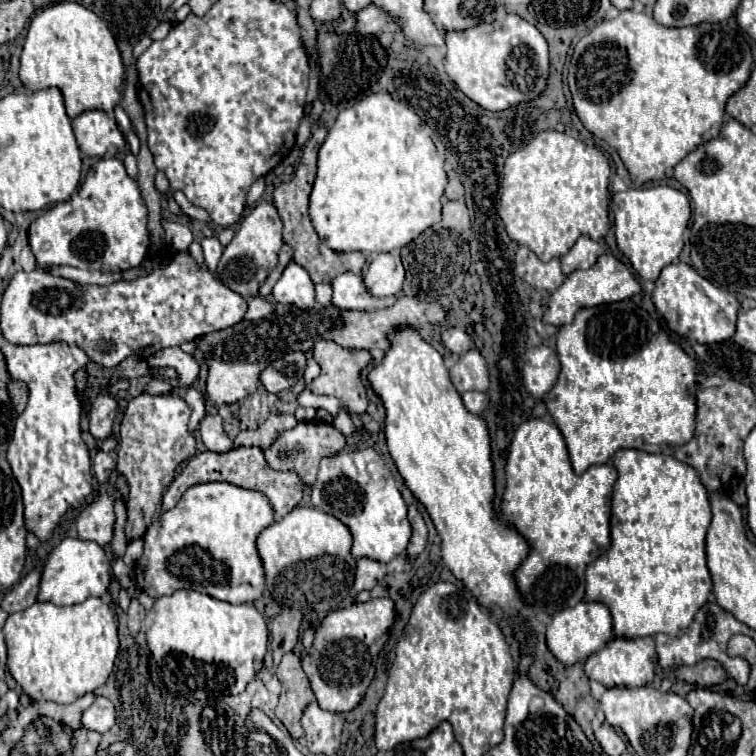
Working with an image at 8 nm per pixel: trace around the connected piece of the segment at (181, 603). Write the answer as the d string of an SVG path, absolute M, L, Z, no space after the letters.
M177 590L171 596L155 600L153 608L145 616L147 646L163 670L163 682L175 686L179 692L189 694L201 702L219 700L229 694L241 694L251 678L261 670L263 656L267 652L267 624L253 604L229 604L195 590Z

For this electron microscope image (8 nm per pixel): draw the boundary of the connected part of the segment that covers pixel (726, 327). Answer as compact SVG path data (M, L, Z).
M677 262L665 266L655 282L651 298L659 314L665 318L667 326L683 338L697 340L699 344L713 344L729 340L735 334L735 322L739 310L737 298L731 292L713 286L709 280L699 276L689 264Z

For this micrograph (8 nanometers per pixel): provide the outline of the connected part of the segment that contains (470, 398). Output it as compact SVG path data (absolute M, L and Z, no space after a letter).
M465 392L461 398L463 398L465 408L473 414L481 414L489 404L489 398L485 392Z

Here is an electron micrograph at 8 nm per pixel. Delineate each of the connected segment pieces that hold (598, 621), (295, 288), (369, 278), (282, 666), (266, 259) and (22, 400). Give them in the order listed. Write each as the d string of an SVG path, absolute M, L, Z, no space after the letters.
M579 602L573 608L561 610L553 616L551 624L547 626L547 646L559 662L565 666L573 666L575 662L585 662L595 650L601 650L613 632L613 620L605 604L601 602Z
M289 262L273 288L273 298L279 304L293 304L301 310L311 310L315 306L315 286L307 270Z
M399 252L375 254L363 276L363 284L375 298L395 296L401 292L405 280L405 270Z
M293 652L285 654L277 668L279 668L277 676L283 686L279 696L277 716L283 722L283 726L289 730L289 734L299 740L303 736L301 716L303 716L303 710L313 700L313 690L301 668L301 660Z
M259 202L249 212L249 216L245 216L245 220L241 220L237 234L233 236L233 240L225 248L225 252L219 260L219 266L215 270L217 278L227 288L241 294L245 300L257 296L267 274L277 266L277 254L283 246L281 230L283 230L283 224L281 224L281 218L279 218L275 206L269 202Z
M9 380L7 382L7 392L13 400L13 406L15 406L17 414L21 414L25 404L27 404L27 386L21 380Z

